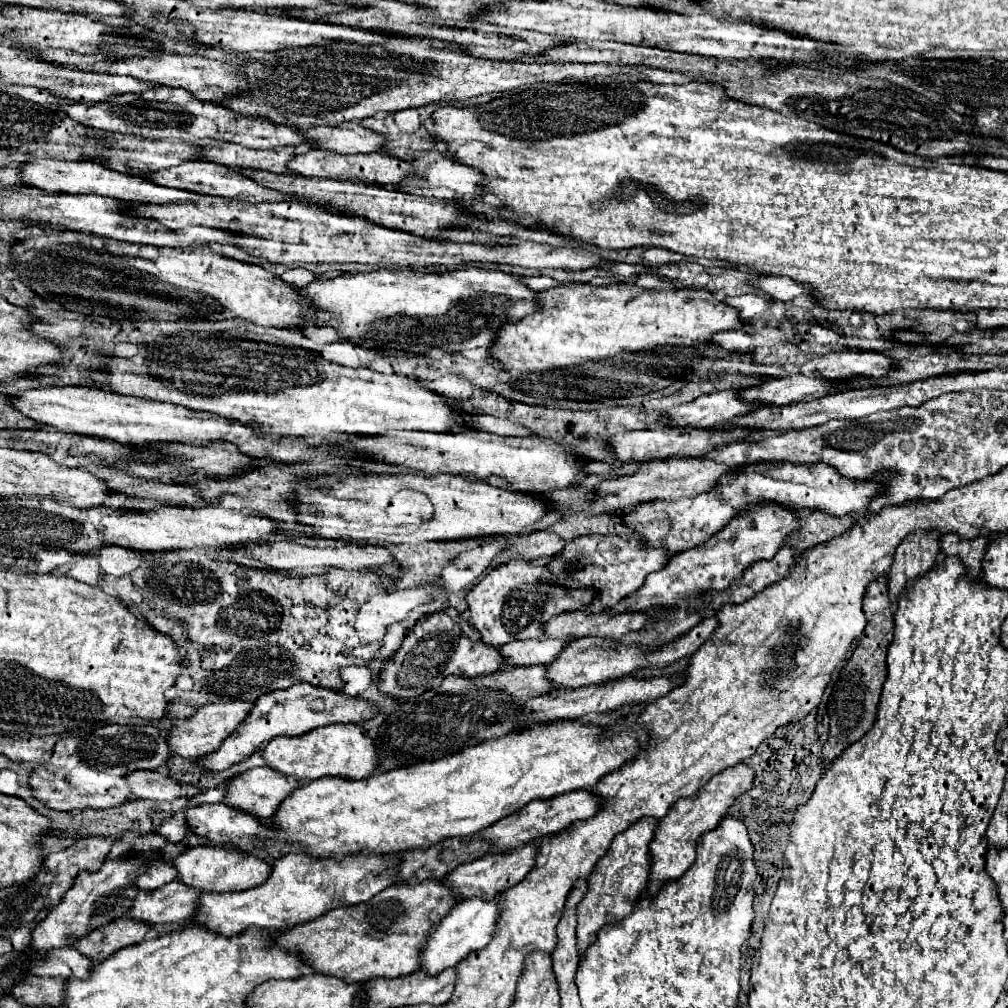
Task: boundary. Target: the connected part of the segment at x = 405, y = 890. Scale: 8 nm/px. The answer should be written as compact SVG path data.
M441 878L427 880L427 884L393 884L363 904L335 908L335 912L327 912L317 920L297 924L283 932L277 942L287 950L303 954L317 972L343 978L345 982L367 982L377 976L397 978L419 968L419 956L431 928L455 904L457 896Z

